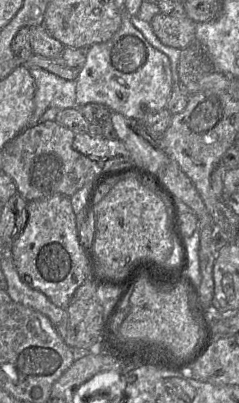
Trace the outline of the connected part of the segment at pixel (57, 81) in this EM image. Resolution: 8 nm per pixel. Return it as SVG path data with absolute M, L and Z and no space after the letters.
M31 68L30 74L35 81L35 108L29 126L38 124L50 107L59 110L77 107L76 80L65 80L41 68Z

